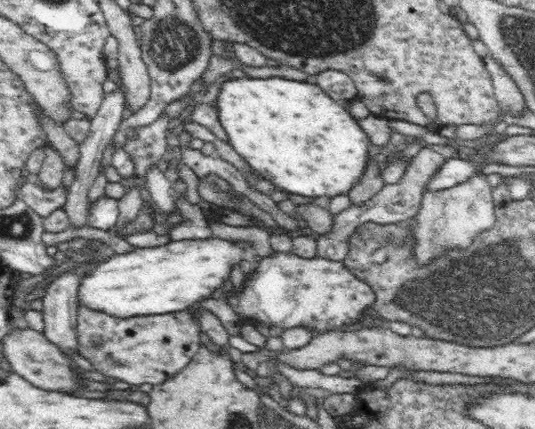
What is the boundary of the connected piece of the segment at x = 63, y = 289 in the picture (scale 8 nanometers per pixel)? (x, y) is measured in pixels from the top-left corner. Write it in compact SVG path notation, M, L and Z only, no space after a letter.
M76 271L62 273L47 286L42 297L44 336L69 356L77 351L79 279Z

